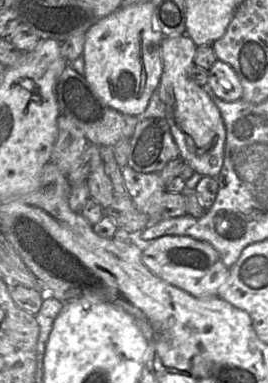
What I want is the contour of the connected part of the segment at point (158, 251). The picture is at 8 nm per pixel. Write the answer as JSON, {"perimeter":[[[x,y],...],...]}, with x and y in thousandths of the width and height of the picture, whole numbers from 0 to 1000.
{"perimeter":[[[683,614],[578,624],[530,658],[537,692],[578,718],[728,775],[817,773],[858,718],[810,653],[780,634]]]}

